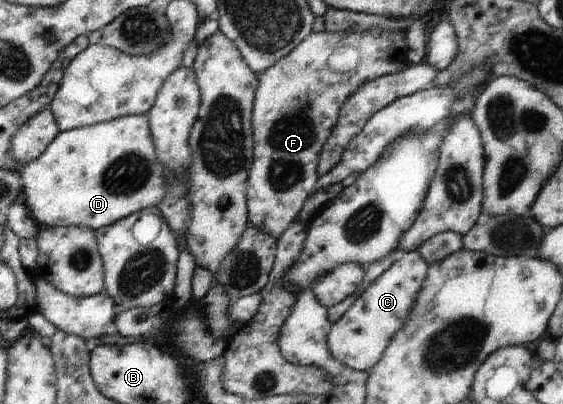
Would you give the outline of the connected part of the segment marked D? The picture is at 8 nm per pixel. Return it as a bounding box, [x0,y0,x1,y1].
[19,115,165,231]

